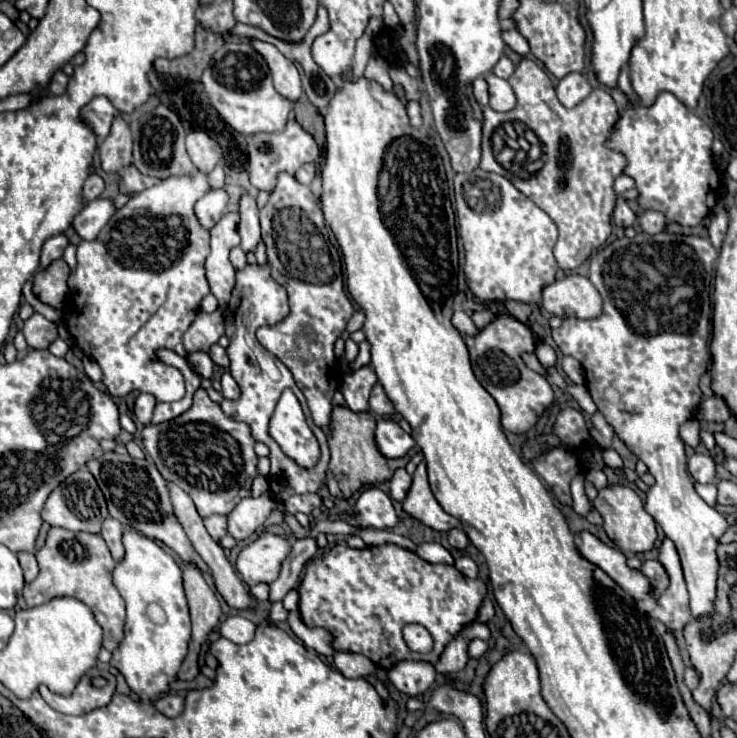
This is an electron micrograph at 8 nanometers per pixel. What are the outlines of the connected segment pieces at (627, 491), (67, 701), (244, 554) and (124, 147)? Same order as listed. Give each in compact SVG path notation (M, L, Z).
M616 483L616 485L606 485L598 489L598 497L592 501L594 509L602 515L604 531L606 535L616 543L618 549L622 551L634 551L634 553L644 553L654 547L656 541L656 521L644 511L644 505L640 497L636 495L634 489Z
M92 667L78 683L74 693L70 697L62 697L52 693L48 687L40 685L40 695L44 701L68 715L84 715L88 711L94 711L98 707L104 707L112 701L112 695L116 693L116 677L108 671L102 671L98 667Z
M264 531L240 551L236 569L248 585L272 583L278 579L280 565L290 551L292 545L288 539Z
M122 115L114 117L110 135L98 145L102 169L108 173L120 173L132 163L132 133Z

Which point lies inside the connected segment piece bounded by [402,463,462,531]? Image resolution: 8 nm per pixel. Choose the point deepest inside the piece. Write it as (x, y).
(420, 503)

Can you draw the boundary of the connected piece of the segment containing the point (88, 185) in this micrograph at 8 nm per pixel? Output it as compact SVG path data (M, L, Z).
M92 173L92 175L86 179L86 183L84 183L84 201L88 203L88 201L96 199L102 191L104 191L104 181L102 181L102 177L100 177L98 173Z

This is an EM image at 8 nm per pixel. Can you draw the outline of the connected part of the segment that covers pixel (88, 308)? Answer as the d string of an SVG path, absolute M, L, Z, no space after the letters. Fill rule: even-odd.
M206 173L168 177L158 185L136 193L122 209L112 215L94 241L80 241L76 247L78 267L68 279L72 291L66 325L78 347L96 359L102 369L102 383L110 395L122 397L130 391L150 393L158 401L178 401L184 397L184 377L178 369L154 361L154 351L168 347L186 355L182 333L194 321L200 301L210 293L204 261L210 253L210 233L198 223L194 203L210 189Z

